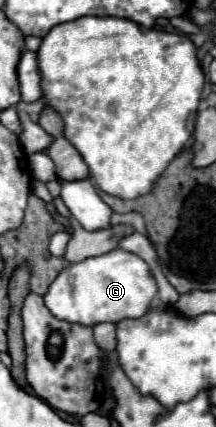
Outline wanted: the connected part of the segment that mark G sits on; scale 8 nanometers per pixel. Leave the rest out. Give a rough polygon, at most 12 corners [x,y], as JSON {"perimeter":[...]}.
{"perimeter":[[113,249],[63,269],[43,295],[61,321],[143,317],[149,265]]}

